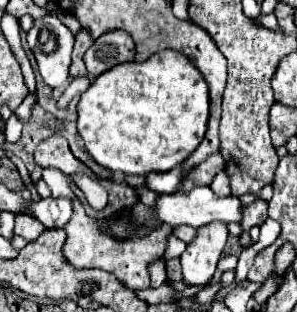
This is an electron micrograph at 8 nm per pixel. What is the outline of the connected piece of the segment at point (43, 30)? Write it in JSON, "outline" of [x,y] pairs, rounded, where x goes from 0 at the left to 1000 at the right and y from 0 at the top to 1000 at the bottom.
{"outline":[[[192,51],[125,58],[91,103],[91,141],[131,205],[131,231],[172,282],[205,276],[232,244],[246,135],[239,96]]]}

